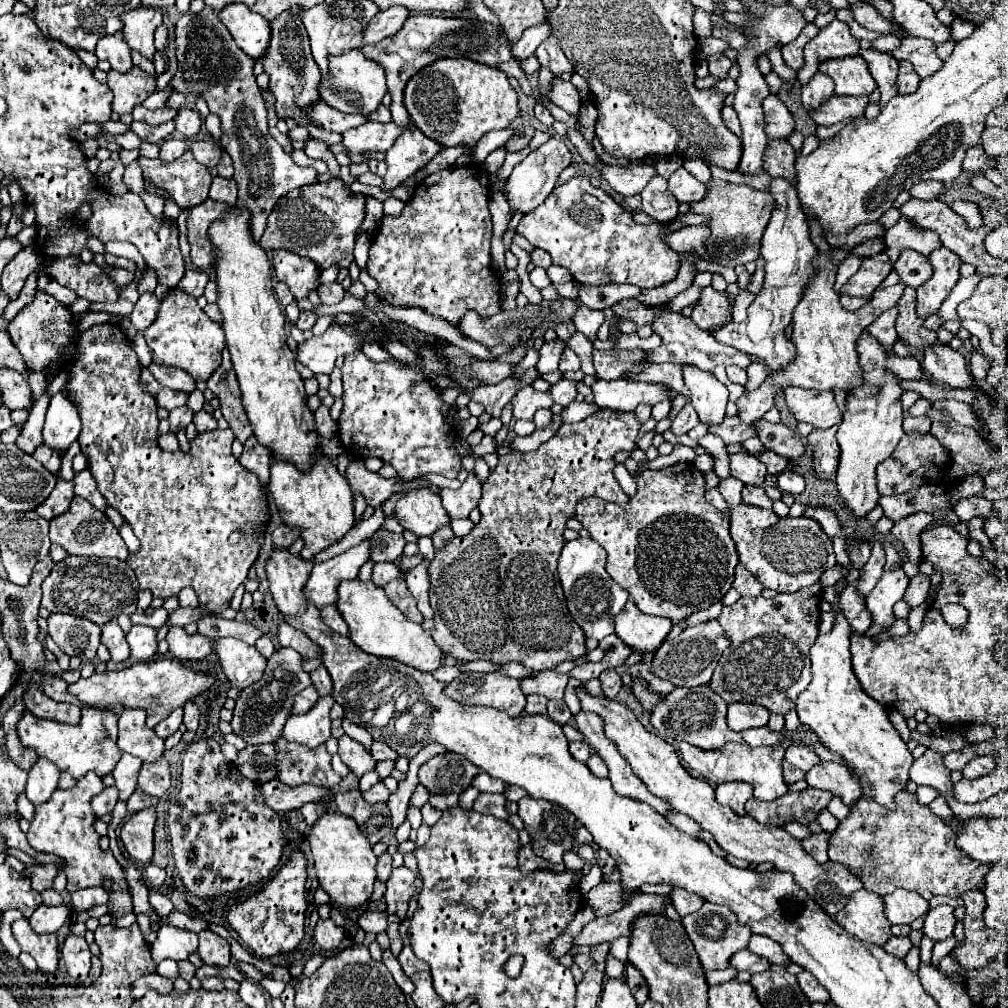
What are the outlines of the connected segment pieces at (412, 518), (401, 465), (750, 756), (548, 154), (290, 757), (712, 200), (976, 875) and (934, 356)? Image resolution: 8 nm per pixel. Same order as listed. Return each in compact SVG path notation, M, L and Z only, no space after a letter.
M428 488L410 490L402 496L394 514L402 528L414 532L416 536L432 536L442 526L450 526L450 516L442 506L440 496Z
M430 348L422 350L420 364L422 370L398 360L374 362L362 352L346 356L342 366L344 410L338 418L340 440L354 458L376 456L392 464L404 480L414 480L428 472L456 478L462 468L454 448L456 430L444 422L444 414L450 406L440 400L440 390L428 382L428 376L446 376L448 372Z
M788 712L786 718L786 730L784 730L784 738L778 746L766 746L766 748L752 748L748 744L726 744L720 750L702 750L696 748L688 742L680 742L678 750L680 756L684 760L684 764L694 770L700 778L708 780L710 784L722 784L722 782L730 782L730 780L742 780L754 786L754 798L756 800L774 800L780 798L782 794L788 792L788 784L784 782L782 776L782 760L784 760L784 752L790 746L796 728L798 728L800 720L796 716L796 712Z
M556 138L548 140L546 144L542 144L540 148L532 150L520 164L514 166L510 178L506 180L504 186L504 198L510 204L510 216L518 214L518 212L530 212L534 208L538 208L554 190L556 180L560 176L560 172L572 162L572 152L566 144L556 144Z
M282 736L274 744L278 748L276 766L280 782L288 786L336 786L336 782L340 782L340 776L332 770L330 754L326 752L324 744L312 750L306 746L290 744Z
M712 178L706 186L704 200L690 204L690 212L708 216L710 238L706 240L706 252L710 256L710 262L732 268L754 262L760 256L760 240L770 220L772 208L774 200L770 194L754 190L746 184L732 184Z
M902 792L896 804L896 810L886 810L868 798L854 802L848 818L838 824L830 838L830 860L844 864L864 882L866 890L878 896L906 888L930 900L938 894L962 896L966 890L984 890L990 866L972 860L956 846L958 830L964 826L958 816L944 822L928 806L920 804L912 792Z
M932 344L922 350L924 360L922 366L926 372L930 372L936 380L952 386L952 388L972 388L974 380L970 372L966 370L964 356L950 348L948 344Z

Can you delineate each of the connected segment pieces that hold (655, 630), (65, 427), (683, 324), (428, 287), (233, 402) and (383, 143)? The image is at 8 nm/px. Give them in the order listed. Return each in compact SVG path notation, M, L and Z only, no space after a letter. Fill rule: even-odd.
M632 600L626 602L624 610L614 618L616 636L630 646L634 652L642 654L642 662L650 664L654 652L666 640L672 630L672 620L642 614Z
M58 392L56 396L52 396L46 412L42 442L52 450L66 452L76 442L78 434L80 434L78 412L74 404L68 400L68 396L64 392Z
M660 304L660 306L652 306L658 314L654 314L654 320L652 320L652 330L662 338L662 346L656 348L654 352L650 352L652 356L652 362L674 362L674 364L692 364L692 366L698 366L702 370L712 370L714 366L718 364L736 364L740 368L746 368L750 364L750 358L732 348L732 346L726 346L726 344L720 344L718 340L714 340L706 330L698 328L692 318L686 318L682 316L680 312L672 312L668 308L668 304Z
M478 164L454 168L452 172L430 174L422 188L416 188L406 202L400 216L382 218L374 242L370 246L368 274L378 282L376 294L394 306L420 306L430 314L441 317L456 326L464 310L474 308L480 316L490 316L502 309L501 278L490 266L492 216L488 210L490 176Z
M228 350L222 352L222 364L220 368L208 378L206 386L214 392L214 396L220 400L222 416L228 420L230 430L234 432L236 440L244 442L248 436L252 436L252 424L248 422L248 414L242 404L242 394L238 388L238 380L232 368L232 360Z
M368 122L358 128L350 128L342 134L342 144L350 154L364 154L364 152L388 152L396 138L404 130L398 128L394 122Z

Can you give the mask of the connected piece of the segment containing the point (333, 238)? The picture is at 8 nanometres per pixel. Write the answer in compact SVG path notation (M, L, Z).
M334 178L330 182L302 186L288 192L278 200L278 208L268 216L268 226L264 236L260 238L260 246L264 250L288 250L298 256L314 260L322 270L338 264L340 268L348 268L354 260L354 236L366 216L366 196L350 192L342 180Z

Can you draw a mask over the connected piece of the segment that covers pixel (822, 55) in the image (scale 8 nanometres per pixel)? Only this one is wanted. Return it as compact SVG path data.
M834 20L804 46L804 66L798 72L800 84L810 82L810 78L818 72L820 62L830 58L854 56L858 54L858 50L860 50L858 40L850 34L850 28L844 22Z

